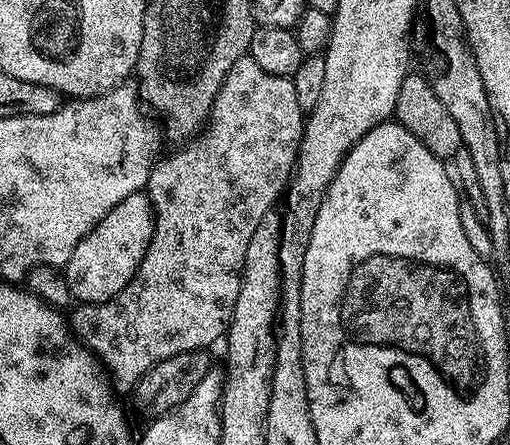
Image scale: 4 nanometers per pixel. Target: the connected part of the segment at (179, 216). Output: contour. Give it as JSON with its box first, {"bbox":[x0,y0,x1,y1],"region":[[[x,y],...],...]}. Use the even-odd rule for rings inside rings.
{"bbox":[70,57,305,388],"region":[[[245,57],[234,61],[230,65],[230,73],[222,81],[222,87],[218,89],[218,95],[212,105],[202,130],[189,141],[185,147],[177,149],[173,155],[157,158],[152,164],[152,172],[148,178],[146,194],[152,200],[152,210],[156,213],[156,224],[150,245],[146,249],[146,257],[142,257],[142,265],[138,265],[136,276],[133,277],[113,299],[104,303],[80,303],[77,311],[70,315],[70,326],[77,339],[100,360],[110,376],[111,382],[117,388],[135,388],[140,379],[158,361],[166,361],[166,357],[174,357],[174,353],[186,353],[187,351],[199,351],[211,348],[211,343],[216,343],[225,338],[228,326],[234,313],[234,301],[238,301],[238,289],[244,278],[244,262],[246,261],[246,245],[250,245],[250,237],[254,237],[254,229],[266,217],[268,211],[277,205],[276,198],[285,194],[286,188],[294,174],[296,157],[300,154],[300,142],[304,136],[305,112],[298,109],[298,101],[294,101],[294,85],[289,77],[278,77],[274,73],[266,73],[258,61]]]}

